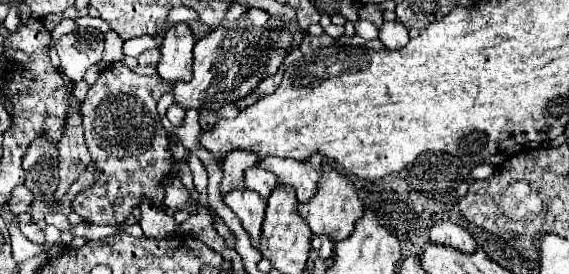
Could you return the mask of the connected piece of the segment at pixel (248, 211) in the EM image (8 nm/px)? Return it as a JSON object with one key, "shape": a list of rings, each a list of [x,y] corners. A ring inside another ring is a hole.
{"shape":[[[236,188],[236,190],[230,190],[228,194],[224,194],[224,204],[228,204],[236,212],[236,216],[242,220],[244,230],[250,234],[252,246],[258,248],[266,200],[250,188]]]}

